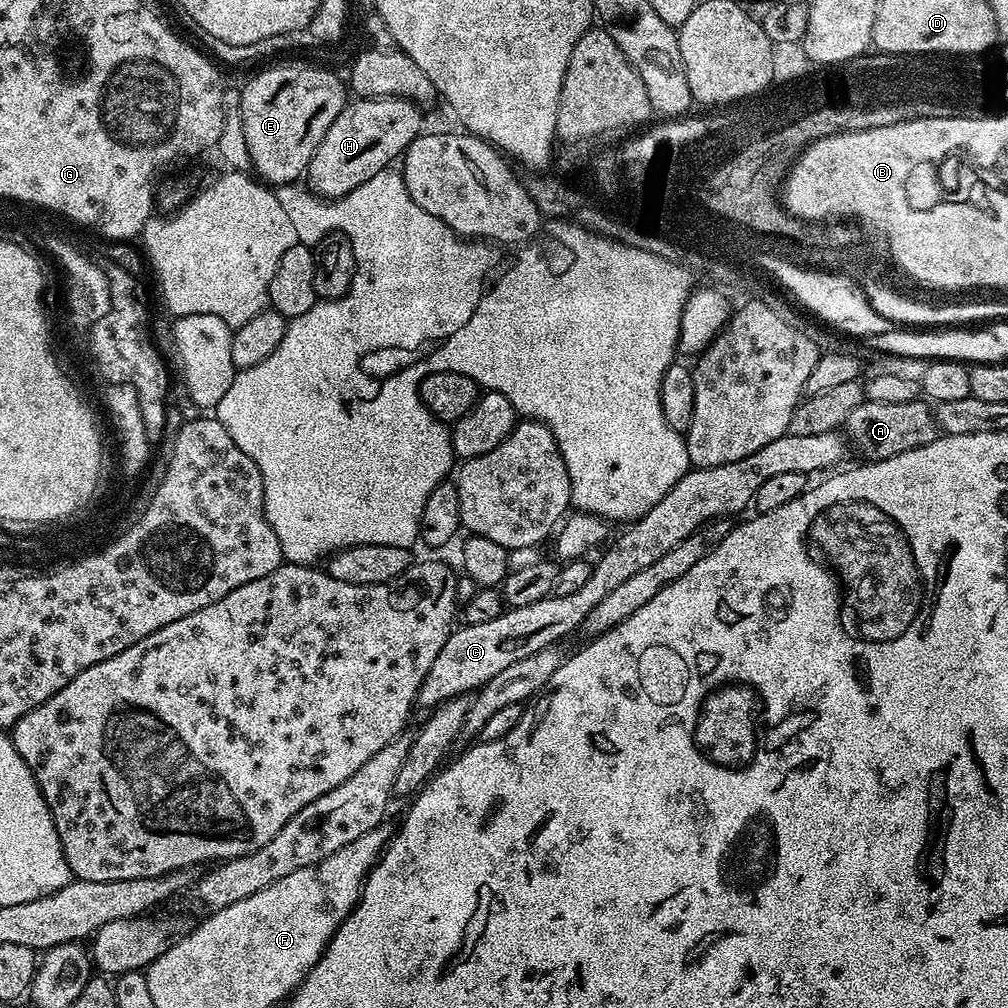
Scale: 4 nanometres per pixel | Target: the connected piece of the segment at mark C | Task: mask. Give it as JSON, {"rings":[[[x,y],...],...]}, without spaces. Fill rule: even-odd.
{"rings":[[[839,431],[826,434],[788,432],[738,462],[730,462],[726,466],[692,468],[678,482],[674,482],[671,490],[647,514],[631,521],[625,527],[628,529],[599,553],[600,561],[597,559],[593,563],[590,578],[580,589],[574,590],[574,594],[553,594],[538,602],[530,602],[530,606],[508,608],[490,622],[478,626],[464,624],[453,630],[446,638],[446,646],[438,650],[438,658],[434,658],[426,673],[416,695],[417,705],[421,709],[433,710],[448,699],[475,693],[486,682],[490,682],[494,674],[502,674],[506,666],[521,658],[530,658],[530,654],[538,654],[538,650],[548,644],[559,645],[563,636],[570,635],[575,628],[583,625],[590,610],[594,610],[594,606],[598,606],[606,594],[618,590],[618,586],[622,586],[622,582],[628,581],[633,574],[658,562],[658,558],[674,550],[678,542],[686,542],[686,538],[690,538],[690,534],[697,532],[703,524],[709,520],[723,520],[738,515],[747,504],[749,507],[755,501],[759,488],[777,474],[813,474],[835,469],[839,465],[836,463],[844,456],[844,444],[846,446],[845,437]]]}

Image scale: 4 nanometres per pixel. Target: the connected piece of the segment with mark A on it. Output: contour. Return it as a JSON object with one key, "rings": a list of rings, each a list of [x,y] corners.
{"rings":[[[865,399],[858,410],[850,414],[846,425],[847,439],[864,455],[861,457],[869,461],[885,460],[894,454],[926,446],[934,442],[937,435],[935,411],[923,399],[914,402],[874,402]]]}

